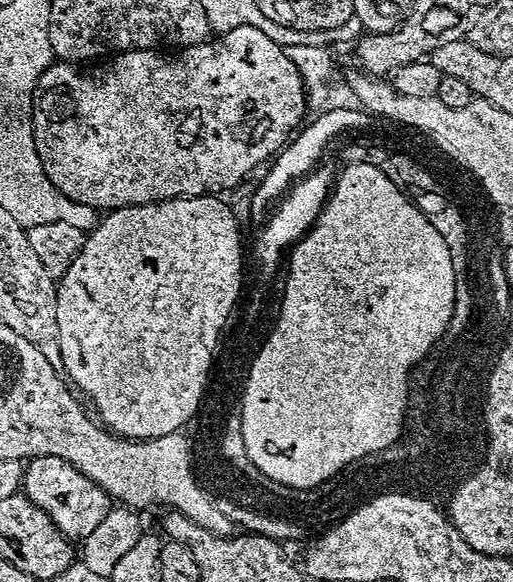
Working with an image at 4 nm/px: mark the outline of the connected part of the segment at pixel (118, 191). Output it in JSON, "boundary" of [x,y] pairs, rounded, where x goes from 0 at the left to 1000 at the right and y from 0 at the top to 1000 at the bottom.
{"boundary":[[[460,46],[388,77],[349,82],[333,98],[296,84],[253,84],[246,91],[216,96],[205,108],[183,108],[158,125],[144,108],[101,108],[78,129],[66,156],[66,251],[90,304],[117,335],[135,345],[170,352],[193,363],[240,359],[244,352],[294,352],[298,345],[333,345],[337,338],[392,338],[425,335],[431,325],[456,325],[501,284],[517,285],[575,234],[595,199],[598,165],[587,129],[563,105],[552,79],[495,46]]]}

